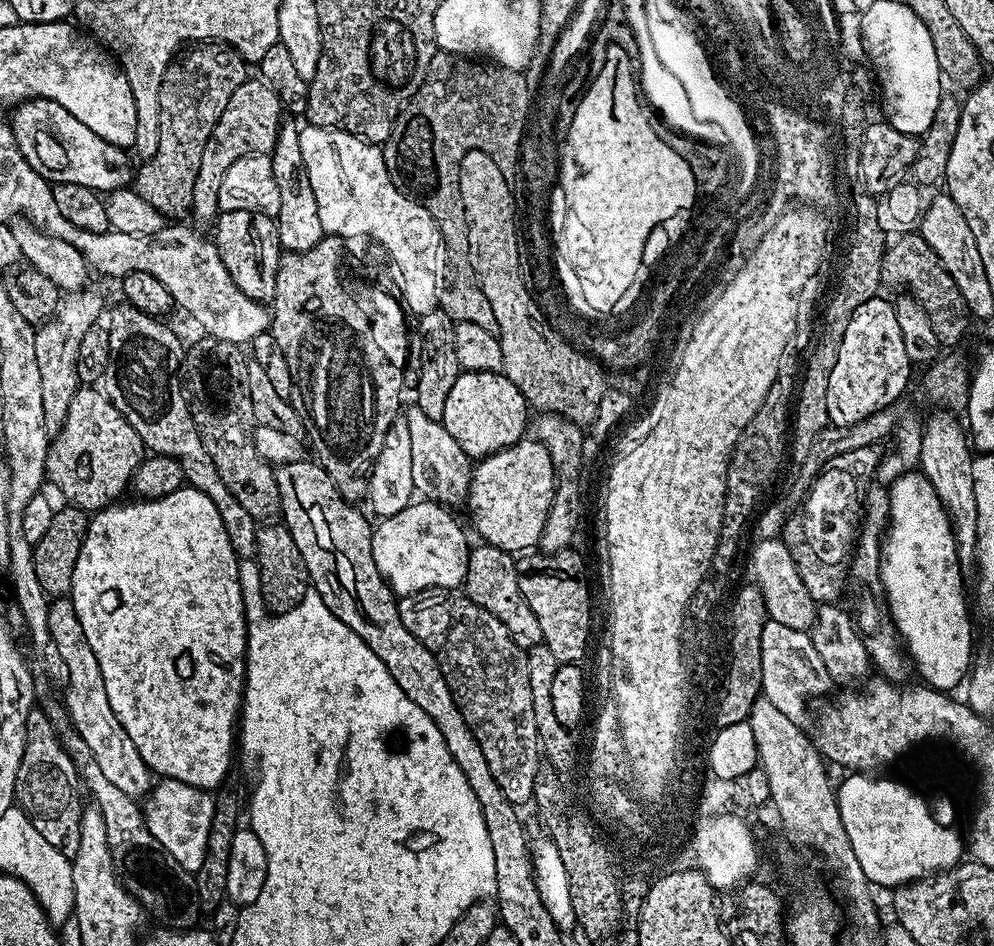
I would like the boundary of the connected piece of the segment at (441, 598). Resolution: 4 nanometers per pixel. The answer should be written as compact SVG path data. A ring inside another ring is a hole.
M427 588L421 592L411 592L408 596L399 597L400 617L414 634L434 654L438 666L442 670L442 678L446 678L446 686L450 686L450 694L462 714L466 718L466 726L474 734L478 746L482 746L482 754L494 774L494 782L506 794L506 798L517 806L523 806L527 800L533 799L534 778L542 766L540 741L536 738L534 722L534 702L530 699L530 670L526 670L528 661L525 649L519 648L506 634L506 626L498 622L482 606L478 606L463 591L450 588Z

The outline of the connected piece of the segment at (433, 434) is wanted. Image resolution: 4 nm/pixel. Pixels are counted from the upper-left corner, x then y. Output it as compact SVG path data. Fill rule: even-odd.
M415 406L409 407L406 421L410 430L411 441L411 473L413 486L425 500L435 500L437 504L453 506L463 505L468 498L468 487L472 481L473 461L454 442L450 430L439 420L426 418L422 410Z

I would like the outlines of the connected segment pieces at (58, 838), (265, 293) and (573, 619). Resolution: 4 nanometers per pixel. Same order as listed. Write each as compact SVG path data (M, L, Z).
M32 707L30 718L26 722L26 746L22 754L22 766L18 766L15 803L30 818L34 830L38 830L38 834L42 834L42 838L46 838L46 842L50 842L54 850L62 850L62 854L69 858L78 854L82 811L80 792L82 796L76 767L61 746L52 723L41 707Z
M230 210L215 217L214 243L230 278L251 300L271 302L276 293L276 279L282 249L278 226L273 217L254 210Z
M571 547L561 548L558 552L549 552L547 554L539 554L540 556L532 556L536 554L524 554L516 560L516 573L518 574L518 590L522 590L522 598L526 598L526 602L530 606L530 610L534 610L534 618L538 618L539 624L542 626L542 638L546 646L550 646L550 650L554 654L554 658L560 664L574 664L583 661L584 651L588 648L588 635L592 632L592 604L588 601L588 580L584 577L584 560L578 553L572 552Z

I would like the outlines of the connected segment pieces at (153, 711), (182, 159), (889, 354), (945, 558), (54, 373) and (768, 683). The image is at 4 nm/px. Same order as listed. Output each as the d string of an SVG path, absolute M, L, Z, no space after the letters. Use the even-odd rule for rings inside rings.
M194 487L176 488L174 494L166 494L157 500L141 499L139 502L136 502L140 504L120 503L124 502L116 502L107 508L102 508L89 519L88 533L82 542L82 550L78 554L78 562L74 566L74 574L72 575L71 604L78 614L78 622L82 622L82 634L86 634L86 642L90 642L90 650L94 650L94 658L98 658L98 670L102 670L102 682L106 686L106 698L110 698L110 710L114 710L114 714L118 718L118 722L122 722L126 734L130 734L130 742L134 742L134 746L138 746L138 754L142 754L142 762L146 762L148 771L165 780L177 780L178 782L186 782L195 788L216 790L216 787L227 778L228 767L232 764L232 740L234 744L234 733L237 731L238 717L242 712L246 653L250 648L250 624L247 619L244 621L244 588L240 585L241 561L237 557L234 546L230 546L230 538L226 538L226 526L222 526L222 518L218 515L214 502L210 502L210 498L206 498L206 494L202 494Z
M200 42L189 52L181 51L179 55L173 59L168 65L166 74L162 78L162 86L160 87L160 137L158 138L158 154L154 154L154 158L139 165L138 171L134 176L134 189L137 194L141 195L146 202L150 202L154 206L154 210L158 210L165 218L180 218L183 212L187 213L192 206L192 195L194 194L194 178L198 178L198 166L202 166L202 150L206 150L206 142L210 138L210 134L214 130L214 126L218 122L218 118L222 118L222 110L226 110L226 102L230 102L230 94L234 94L234 90L238 90L238 86L242 86L242 82L249 79L249 65L235 52L233 48L219 42Z
M876 295L854 310L849 325L846 326L841 348L838 350L838 360L834 365L834 370L830 372L829 385L826 389L827 409L831 423L841 430L862 422L878 410L892 408L895 400L907 390L908 379L912 376L914 364L907 358L895 306L891 299L883 300L883 298L883 295Z
M916 470L891 482L888 494L889 514L886 535L882 540L880 581L884 587L883 597L889 617L906 645L907 655L918 676L920 672L919 679L934 689L959 689L965 683L972 666L974 639L972 640L972 624L968 621L968 604L964 601L965 573L960 566L948 511L938 498L934 486L930 486L927 478Z
M88 290L72 294L60 304L56 315L36 328L34 351L38 358L38 371L42 373L42 414L46 422L49 437L56 437L66 422L70 402L74 402L76 389L81 381L76 369L79 356L79 344L83 335L91 328L97 327L100 316L100 300L91 296Z
M764 621L760 638L760 687L765 698L774 702L786 718L803 721L804 700L826 695L828 687L833 687L833 684L808 632L790 630L790 626L782 626L782 622Z

